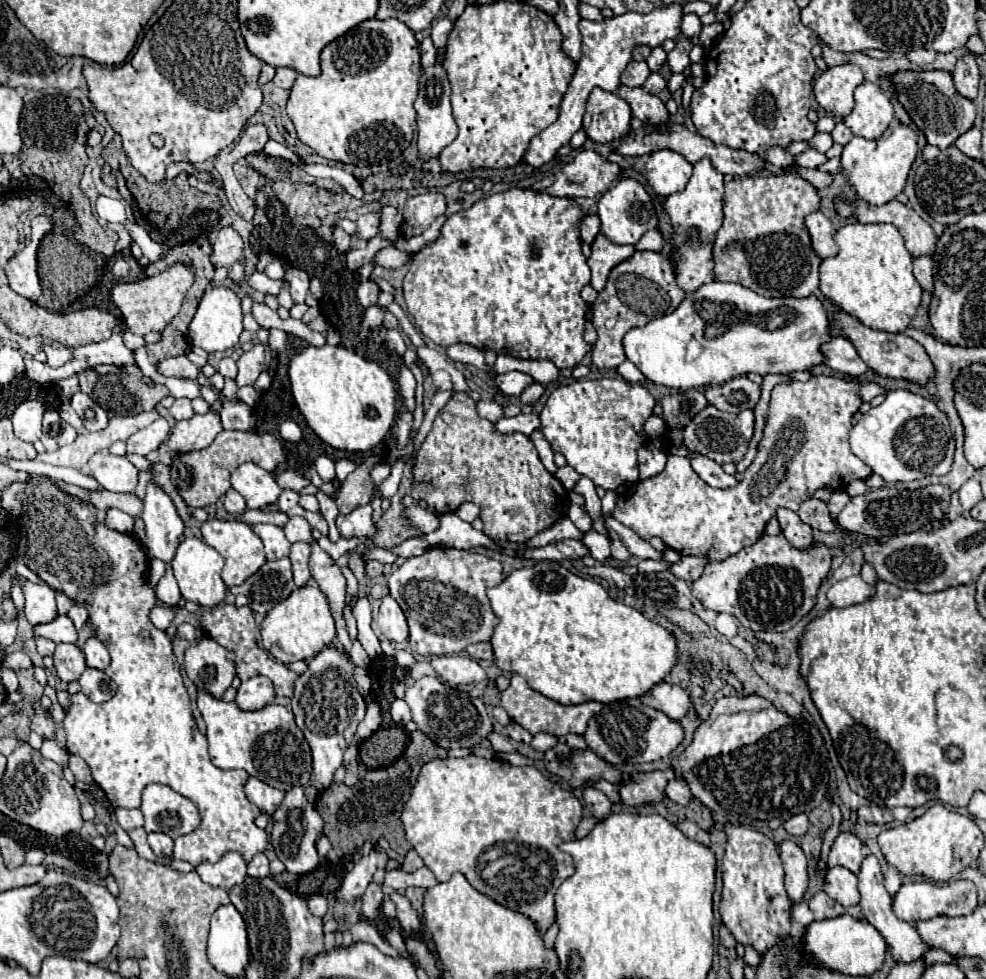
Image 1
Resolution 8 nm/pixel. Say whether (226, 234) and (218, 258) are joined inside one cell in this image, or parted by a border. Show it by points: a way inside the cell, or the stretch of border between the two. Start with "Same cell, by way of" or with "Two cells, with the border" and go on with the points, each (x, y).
Same cell, by way of (222, 246)

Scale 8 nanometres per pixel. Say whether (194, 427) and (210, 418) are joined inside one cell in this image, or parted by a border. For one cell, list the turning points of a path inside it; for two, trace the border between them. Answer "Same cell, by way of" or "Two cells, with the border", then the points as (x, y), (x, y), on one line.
Same cell, by way of (202, 425)

